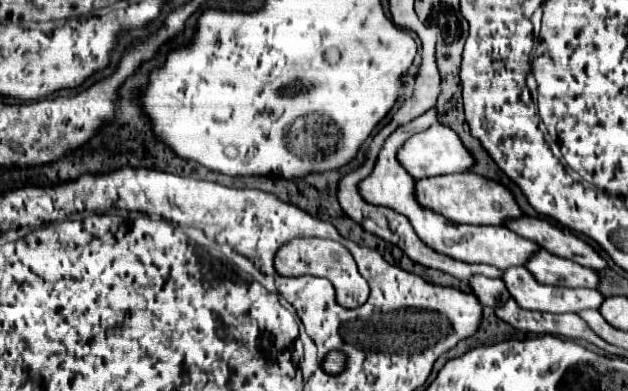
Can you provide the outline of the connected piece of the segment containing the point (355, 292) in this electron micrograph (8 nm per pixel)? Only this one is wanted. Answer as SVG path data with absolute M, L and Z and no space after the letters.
M293 238L291 242L283 244L277 254L275 254L275 272L283 276L303 276L303 274L313 274L313 276L323 276L331 280L337 292L337 300L343 308L357 308L359 304L367 302L369 298L369 286L357 272L357 264L353 256L347 252L345 246L333 240L321 240L321 238Z

